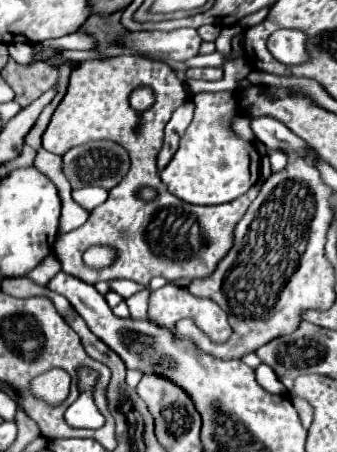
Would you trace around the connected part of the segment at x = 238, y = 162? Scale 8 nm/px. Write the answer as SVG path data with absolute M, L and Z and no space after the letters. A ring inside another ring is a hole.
M234 91L220 93L196 93L192 95L196 105L194 119L180 139L180 147L174 153L166 169L160 171L162 183L168 191L192 205L222 205L244 195L260 179L260 153L252 141L244 141L232 129L238 115L238 101Z

